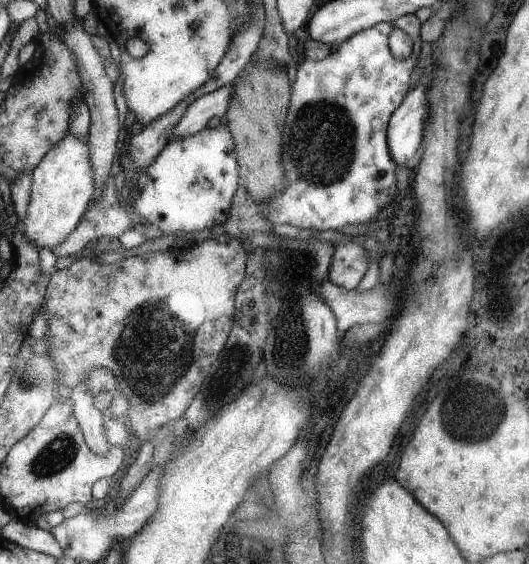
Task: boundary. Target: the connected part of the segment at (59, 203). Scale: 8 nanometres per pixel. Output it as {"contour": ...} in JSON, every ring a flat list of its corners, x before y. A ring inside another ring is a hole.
{"contour":[[68,131,33,172,34,193,24,223,26,237,40,248,49,247,52,250,62,244,62,241,78,227,84,213,92,204,96,187,88,138,78,139]]}

